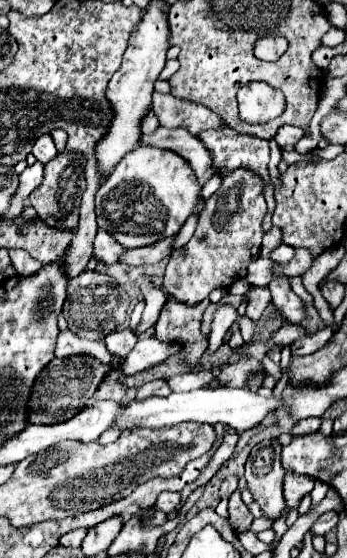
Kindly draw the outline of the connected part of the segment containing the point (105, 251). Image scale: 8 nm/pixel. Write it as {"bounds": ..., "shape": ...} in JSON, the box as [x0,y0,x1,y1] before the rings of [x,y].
{"bounds":[94,229,126,265],"shape":[[[98,229],[96,239],[94,239],[94,257],[102,259],[104,263],[112,265],[118,263],[118,257],[124,253],[126,249],[122,245],[118,245],[104,229]]]}

